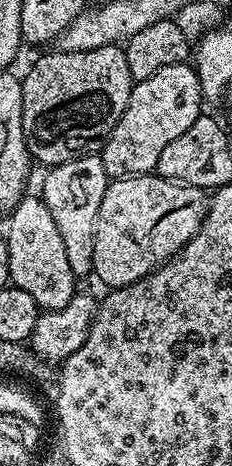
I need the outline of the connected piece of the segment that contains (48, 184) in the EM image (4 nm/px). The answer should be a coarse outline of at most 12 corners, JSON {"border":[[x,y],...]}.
{"border":[[102,156],[50,166],[41,196],[76,279],[93,273]]}

